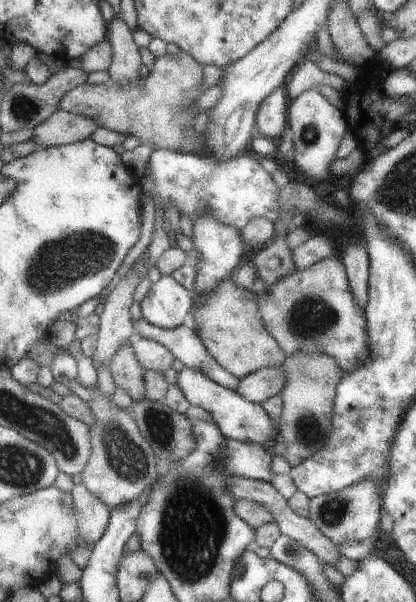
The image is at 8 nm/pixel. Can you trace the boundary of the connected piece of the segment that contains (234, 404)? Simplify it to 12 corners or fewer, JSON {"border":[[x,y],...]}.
{"border":[[185,366],[178,383],[215,415],[224,438],[273,453],[276,420],[262,405]]}

